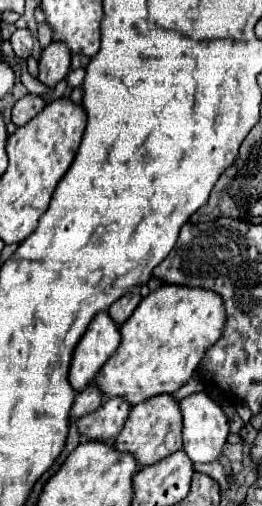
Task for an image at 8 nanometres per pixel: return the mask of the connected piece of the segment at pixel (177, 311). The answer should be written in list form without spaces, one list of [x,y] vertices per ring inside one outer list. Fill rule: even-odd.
[[[167,285],[141,299],[133,317],[121,325],[121,345],[117,353],[97,373],[95,383],[107,397],[125,397],[131,405],[161,393],[175,393],[197,371],[205,351],[221,337],[227,321],[219,293],[201,287]]]

